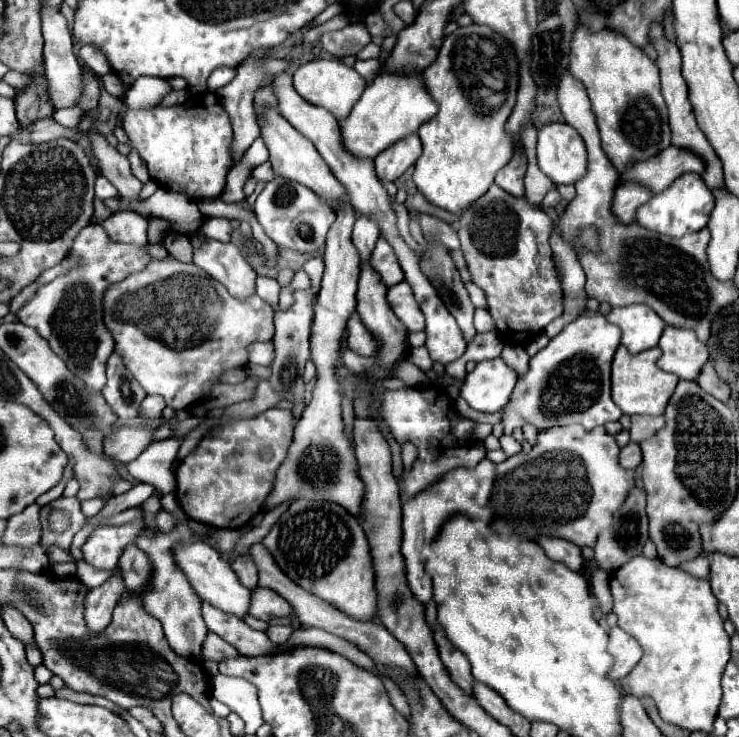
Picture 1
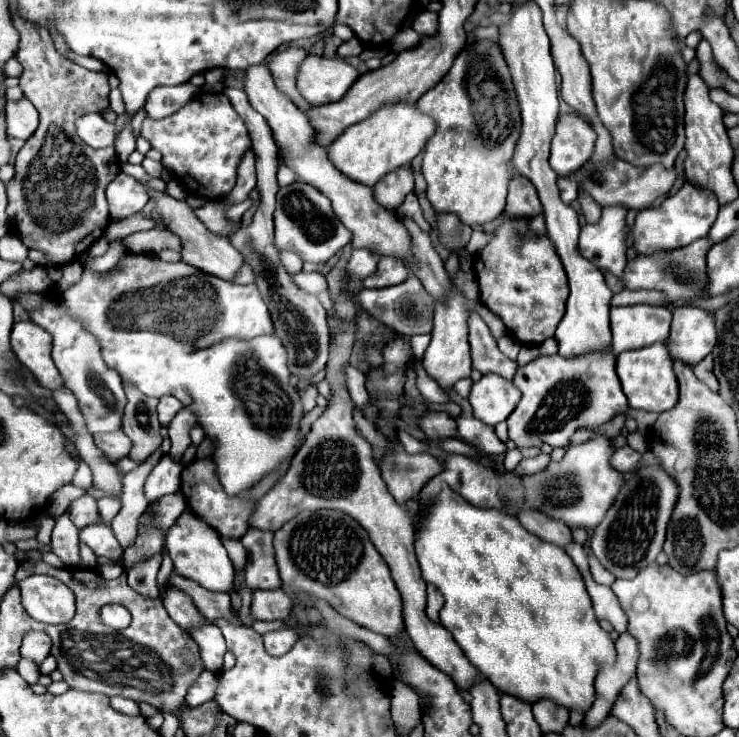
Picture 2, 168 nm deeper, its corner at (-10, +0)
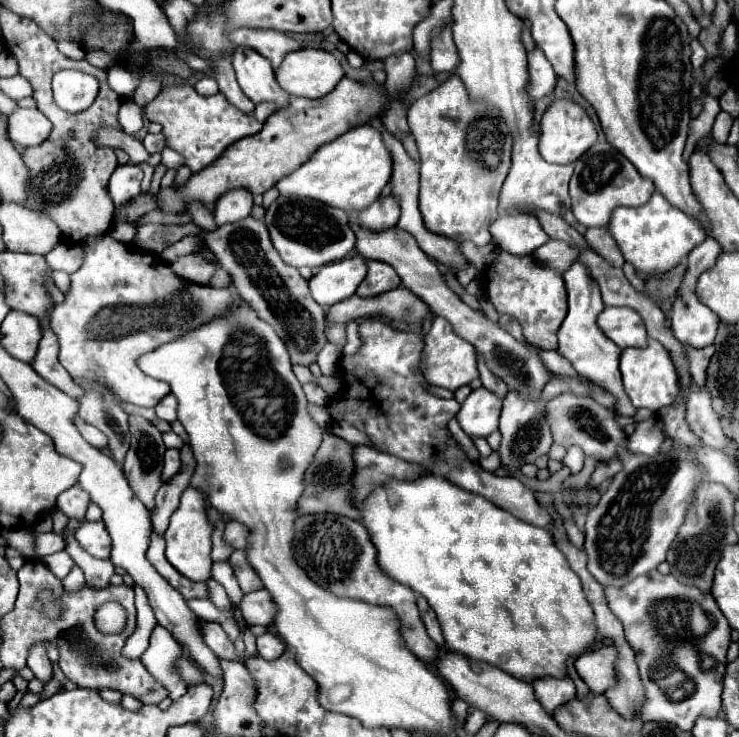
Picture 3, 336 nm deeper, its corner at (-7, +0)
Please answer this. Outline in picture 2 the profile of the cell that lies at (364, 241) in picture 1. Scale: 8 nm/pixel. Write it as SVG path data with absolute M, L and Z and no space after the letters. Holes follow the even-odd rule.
M354 249L352 257L346 265L346 281L354 281L354 279L366 279L374 273L376 265L380 261L380 255L370 251L370 249Z

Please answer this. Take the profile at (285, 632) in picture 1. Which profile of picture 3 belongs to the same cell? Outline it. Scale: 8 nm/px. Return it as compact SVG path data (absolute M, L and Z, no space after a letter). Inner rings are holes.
M267 631L257 637L257 651L263 659L275 659L281 657L281 653L285 651L285 643L277 633Z

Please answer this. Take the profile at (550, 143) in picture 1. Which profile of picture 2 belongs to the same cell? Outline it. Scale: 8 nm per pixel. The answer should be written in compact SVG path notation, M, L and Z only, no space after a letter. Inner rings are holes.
M578 113L560 115L550 151L552 169L558 175L576 173L594 153L594 143L596 133L584 117Z

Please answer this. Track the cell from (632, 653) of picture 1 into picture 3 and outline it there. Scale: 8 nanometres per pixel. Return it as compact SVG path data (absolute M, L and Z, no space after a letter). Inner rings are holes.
M609 645L585 653L585 657L579 657L575 661L575 669L579 677L589 685L591 693L603 695L607 689L617 685L615 661L617 661L617 649L615 645Z

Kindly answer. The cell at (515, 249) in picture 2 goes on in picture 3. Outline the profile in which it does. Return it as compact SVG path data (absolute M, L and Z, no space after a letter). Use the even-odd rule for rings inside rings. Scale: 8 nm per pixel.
M499 249L499 255L489 263L483 289L487 299L493 303L497 313L511 315L523 327L523 337L527 343L539 349L555 349L557 329L561 327L567 313L567 293L563 275L547 265L535 261L531 255L511 255Z

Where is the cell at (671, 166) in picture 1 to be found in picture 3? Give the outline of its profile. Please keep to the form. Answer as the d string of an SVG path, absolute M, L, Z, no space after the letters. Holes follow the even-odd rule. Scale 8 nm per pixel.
M595 143L573 165L575 165L575 173L573 173L571 185L569 185L569 193L571 193L571 201L573 201L571 209L573 209L575 219L579 223L583 223L585 227L605 225L611 219L611 213L615 207L645 205L655 191L653 181L641 177L639 171L631 165L631 161L627 161L609 143Z

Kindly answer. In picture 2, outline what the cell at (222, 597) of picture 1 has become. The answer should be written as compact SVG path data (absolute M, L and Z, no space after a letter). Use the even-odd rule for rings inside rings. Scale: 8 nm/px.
M186 509L178 517L178 521L168 529L166 549L168 549L168 555L174 563L174 571L178 575L196 581L204 589L210 589L210 591L222 591L222 593L234 591L234 567L232 567L232 561L226 555L226 549L220 541L220 535L214 533L214 529L210 529L190 509Z

